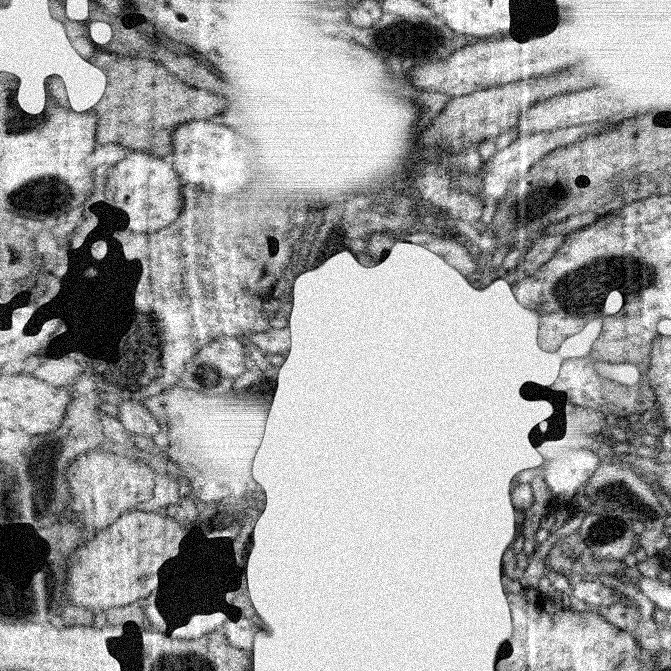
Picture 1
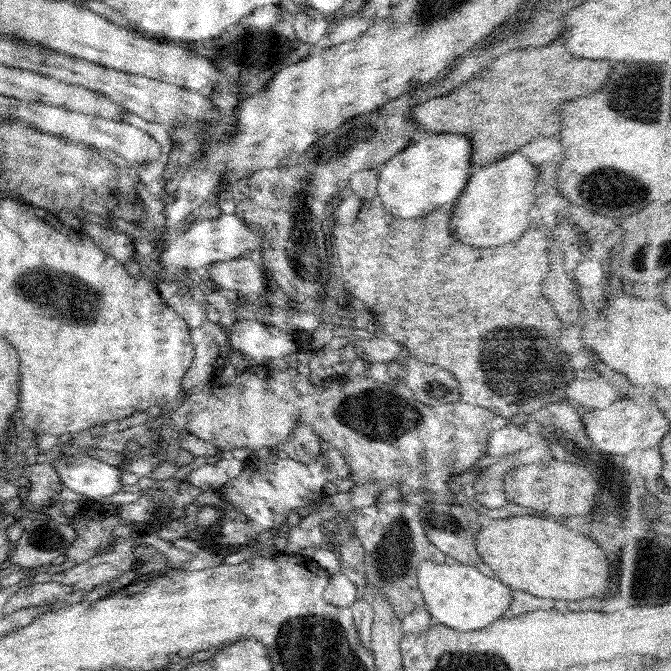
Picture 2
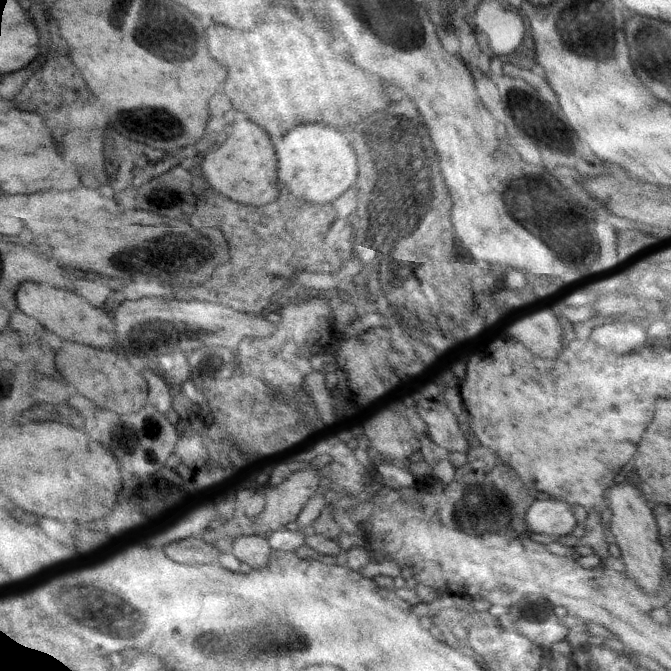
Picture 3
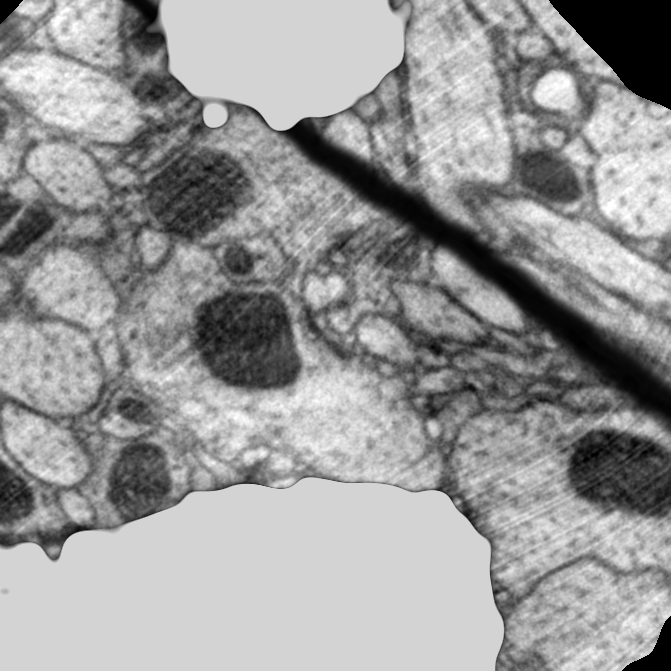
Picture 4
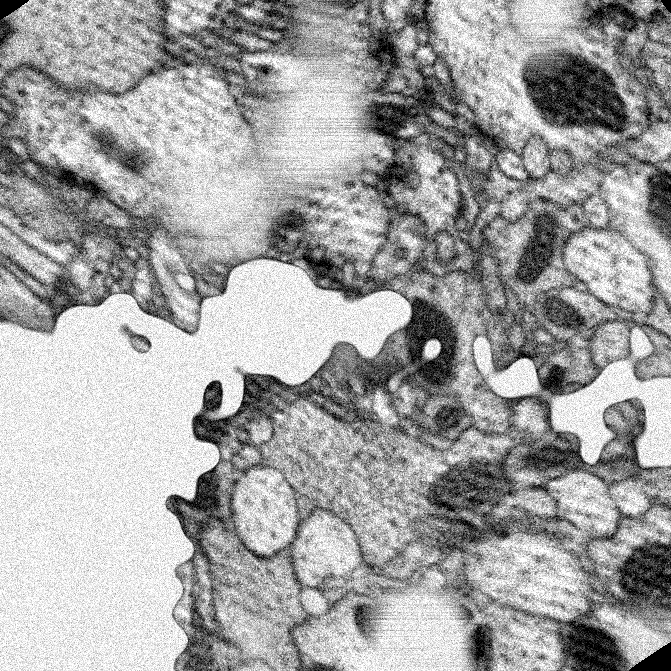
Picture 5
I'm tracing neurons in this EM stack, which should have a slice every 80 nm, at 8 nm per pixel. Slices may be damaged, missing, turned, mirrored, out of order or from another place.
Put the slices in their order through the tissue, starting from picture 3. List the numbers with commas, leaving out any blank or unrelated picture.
3, 5, 2, 1, 4

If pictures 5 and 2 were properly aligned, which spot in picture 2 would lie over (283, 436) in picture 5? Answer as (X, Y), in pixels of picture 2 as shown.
(358, 238)

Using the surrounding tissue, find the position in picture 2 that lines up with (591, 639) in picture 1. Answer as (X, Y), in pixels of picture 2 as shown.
(55, 638)

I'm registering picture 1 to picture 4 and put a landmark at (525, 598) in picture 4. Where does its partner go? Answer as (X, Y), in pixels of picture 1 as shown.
(655, 407)

